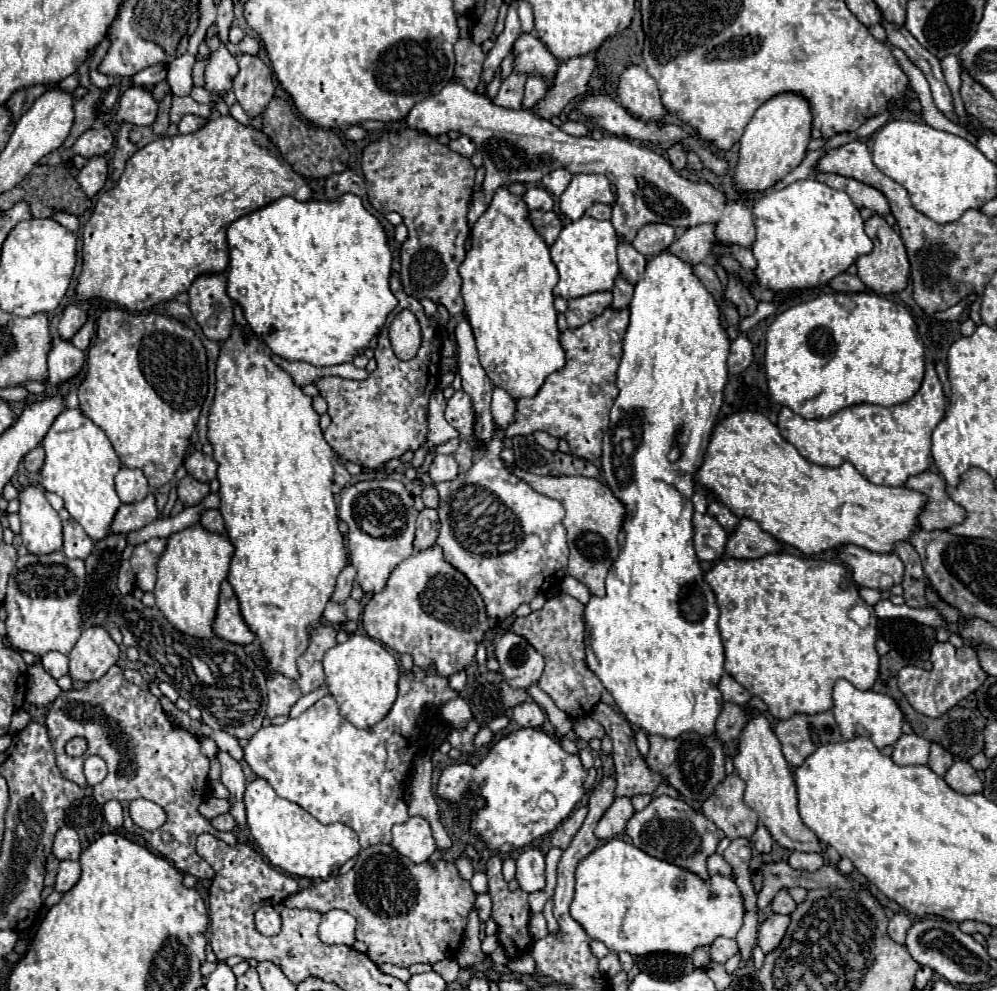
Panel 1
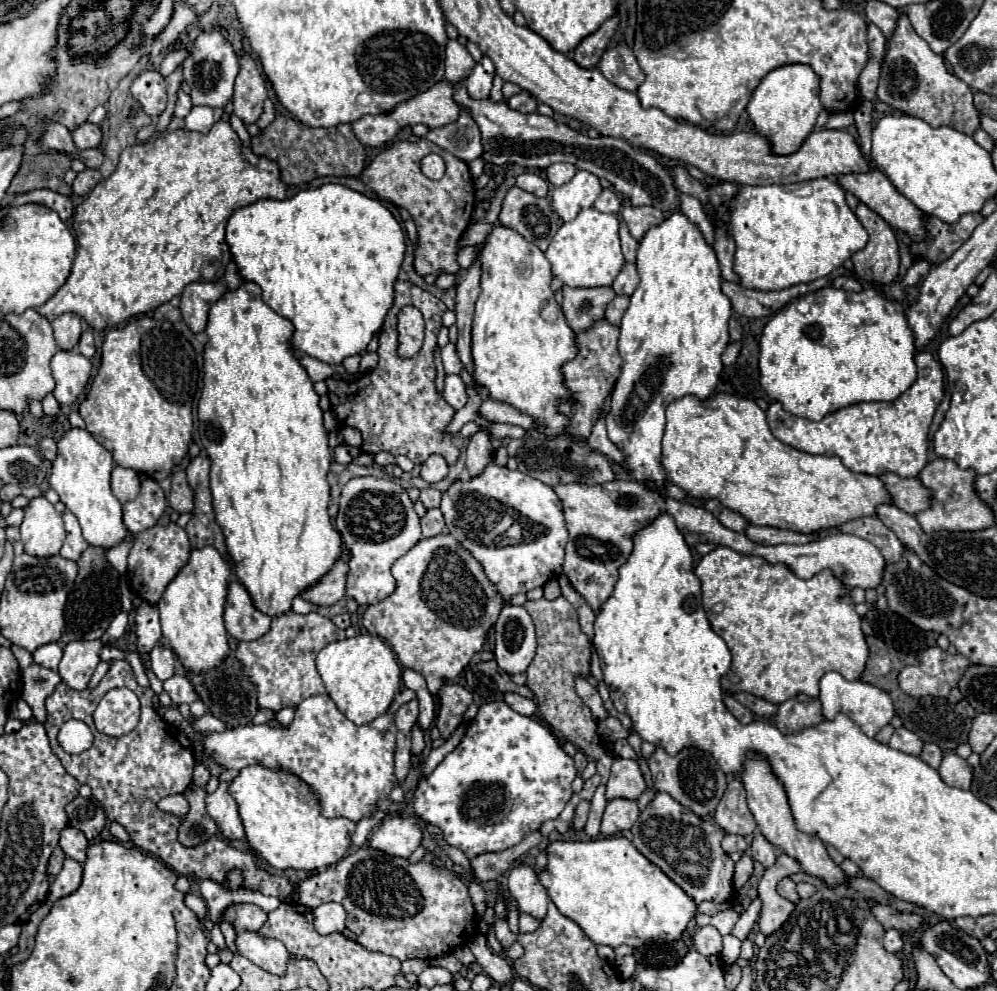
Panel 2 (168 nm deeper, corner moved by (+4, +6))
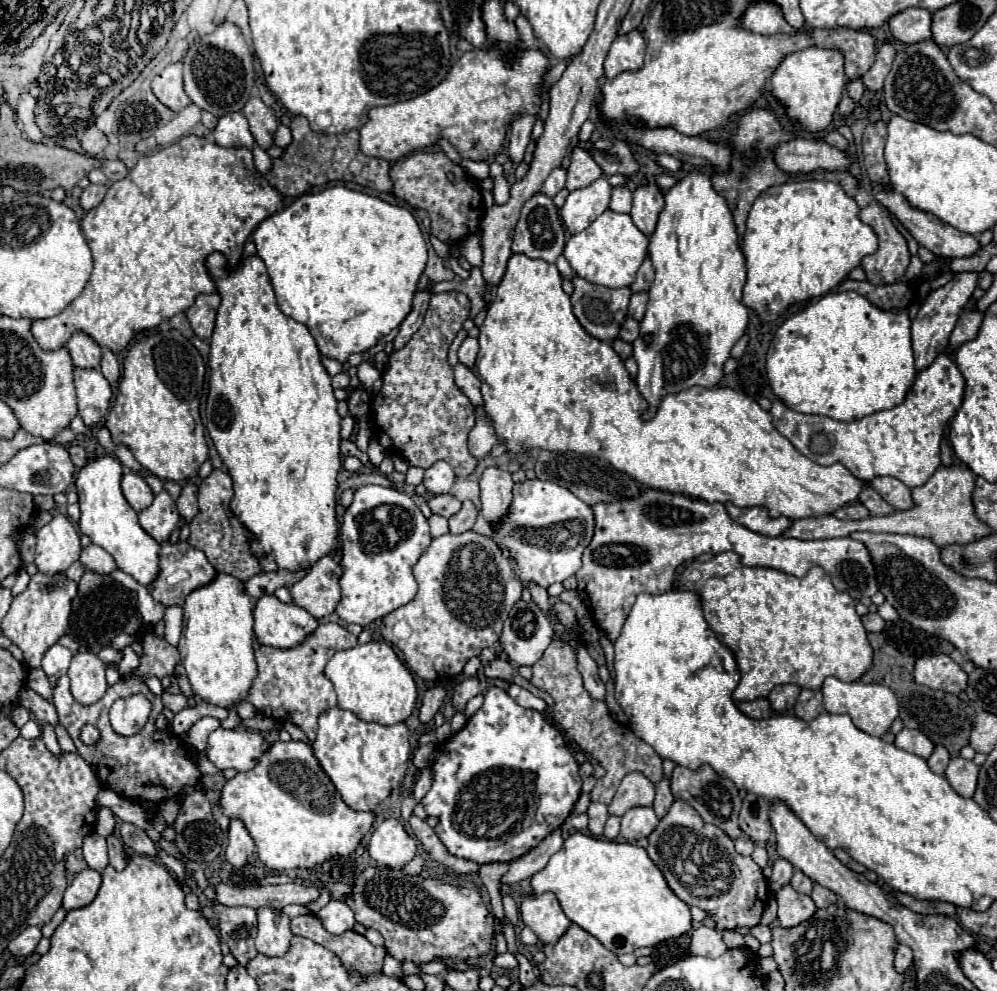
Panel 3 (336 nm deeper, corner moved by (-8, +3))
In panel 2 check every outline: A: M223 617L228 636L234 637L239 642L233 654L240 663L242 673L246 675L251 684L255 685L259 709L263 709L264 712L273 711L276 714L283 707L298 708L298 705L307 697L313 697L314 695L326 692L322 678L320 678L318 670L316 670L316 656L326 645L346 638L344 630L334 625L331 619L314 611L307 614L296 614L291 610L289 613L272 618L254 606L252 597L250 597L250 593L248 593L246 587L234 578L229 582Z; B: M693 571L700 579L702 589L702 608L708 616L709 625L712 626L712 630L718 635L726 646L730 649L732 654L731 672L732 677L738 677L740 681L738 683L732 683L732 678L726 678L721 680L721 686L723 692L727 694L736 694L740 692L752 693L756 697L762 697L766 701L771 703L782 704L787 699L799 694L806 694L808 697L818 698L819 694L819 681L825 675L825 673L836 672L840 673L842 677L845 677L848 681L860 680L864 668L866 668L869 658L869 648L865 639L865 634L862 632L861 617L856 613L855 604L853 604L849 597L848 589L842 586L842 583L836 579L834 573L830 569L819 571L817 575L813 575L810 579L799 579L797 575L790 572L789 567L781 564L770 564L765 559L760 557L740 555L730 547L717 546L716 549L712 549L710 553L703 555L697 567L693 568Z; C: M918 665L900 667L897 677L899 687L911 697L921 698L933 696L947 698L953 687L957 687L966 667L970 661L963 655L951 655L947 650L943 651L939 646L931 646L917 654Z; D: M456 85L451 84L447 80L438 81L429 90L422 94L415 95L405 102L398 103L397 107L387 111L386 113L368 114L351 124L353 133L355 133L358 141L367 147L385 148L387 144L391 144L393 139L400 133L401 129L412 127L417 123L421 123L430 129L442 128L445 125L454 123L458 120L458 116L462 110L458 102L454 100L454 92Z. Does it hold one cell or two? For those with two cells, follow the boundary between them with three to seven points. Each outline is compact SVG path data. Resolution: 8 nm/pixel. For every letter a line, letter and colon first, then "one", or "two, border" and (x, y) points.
A: two, border (273, 618), (269, 629), (262, 636), (254, 640), (239, 642)
B: one
C: one
D: one

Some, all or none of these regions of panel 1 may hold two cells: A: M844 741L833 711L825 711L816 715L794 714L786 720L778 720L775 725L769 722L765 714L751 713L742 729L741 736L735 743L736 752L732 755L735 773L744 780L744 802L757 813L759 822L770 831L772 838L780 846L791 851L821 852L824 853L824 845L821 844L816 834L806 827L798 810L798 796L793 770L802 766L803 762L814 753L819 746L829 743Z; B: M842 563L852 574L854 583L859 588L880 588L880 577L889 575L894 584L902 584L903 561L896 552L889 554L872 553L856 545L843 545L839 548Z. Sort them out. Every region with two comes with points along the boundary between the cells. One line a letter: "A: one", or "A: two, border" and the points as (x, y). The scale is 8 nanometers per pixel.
A: two, border (773, 725), (773, 733), (779, 742), (783, 757), (792, 770)
B: one

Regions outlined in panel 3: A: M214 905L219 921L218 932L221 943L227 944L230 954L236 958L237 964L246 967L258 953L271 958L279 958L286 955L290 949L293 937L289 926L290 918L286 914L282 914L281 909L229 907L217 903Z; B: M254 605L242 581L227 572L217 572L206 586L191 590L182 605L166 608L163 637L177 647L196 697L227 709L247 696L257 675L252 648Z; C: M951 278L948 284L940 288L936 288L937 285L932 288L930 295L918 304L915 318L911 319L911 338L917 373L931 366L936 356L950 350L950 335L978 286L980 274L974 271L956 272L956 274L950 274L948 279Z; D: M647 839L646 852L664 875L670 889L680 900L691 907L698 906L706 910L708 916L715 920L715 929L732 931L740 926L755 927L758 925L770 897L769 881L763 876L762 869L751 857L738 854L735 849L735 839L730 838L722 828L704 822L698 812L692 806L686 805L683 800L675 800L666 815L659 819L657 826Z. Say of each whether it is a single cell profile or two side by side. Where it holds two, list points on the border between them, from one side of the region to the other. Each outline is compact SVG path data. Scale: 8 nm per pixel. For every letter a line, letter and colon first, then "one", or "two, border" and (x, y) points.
A: two, border (257, 909), (254, 946), (259, 952)
B: two, border (181, 605), (181, 632), (178, 637), (177, 646)
C: one
D: one

